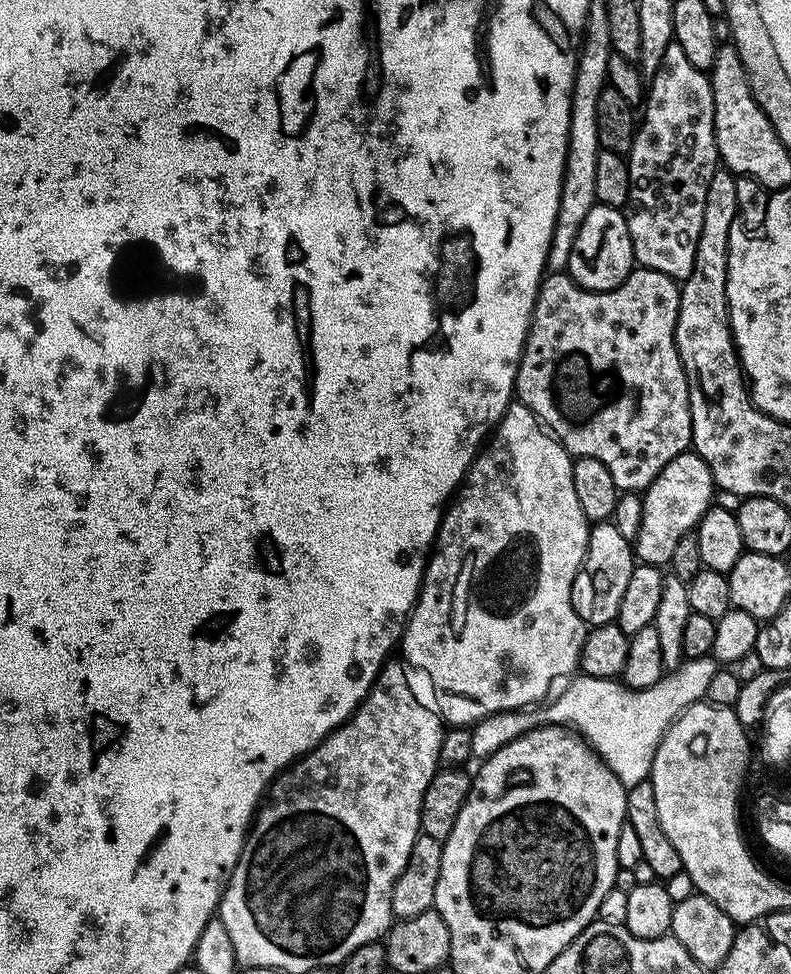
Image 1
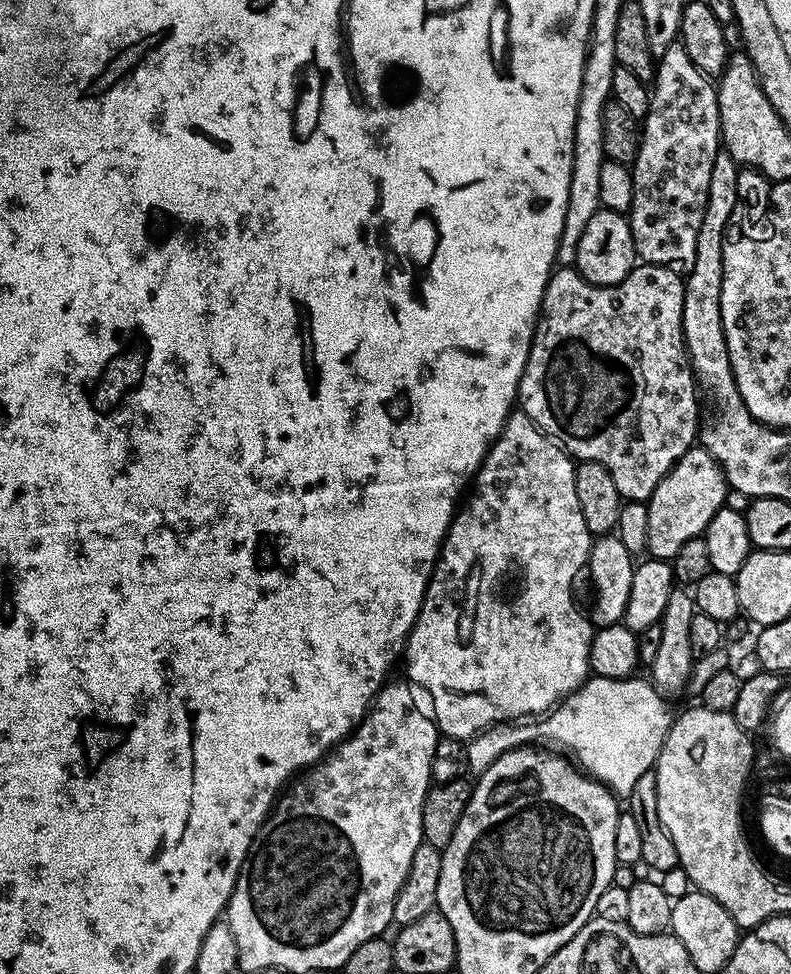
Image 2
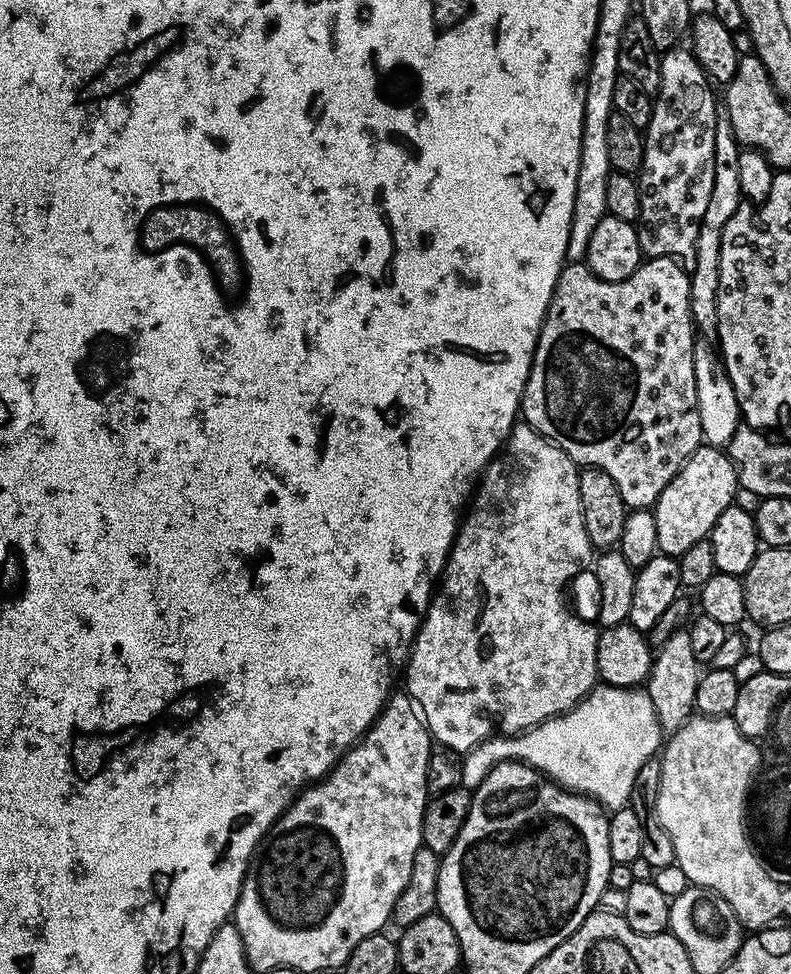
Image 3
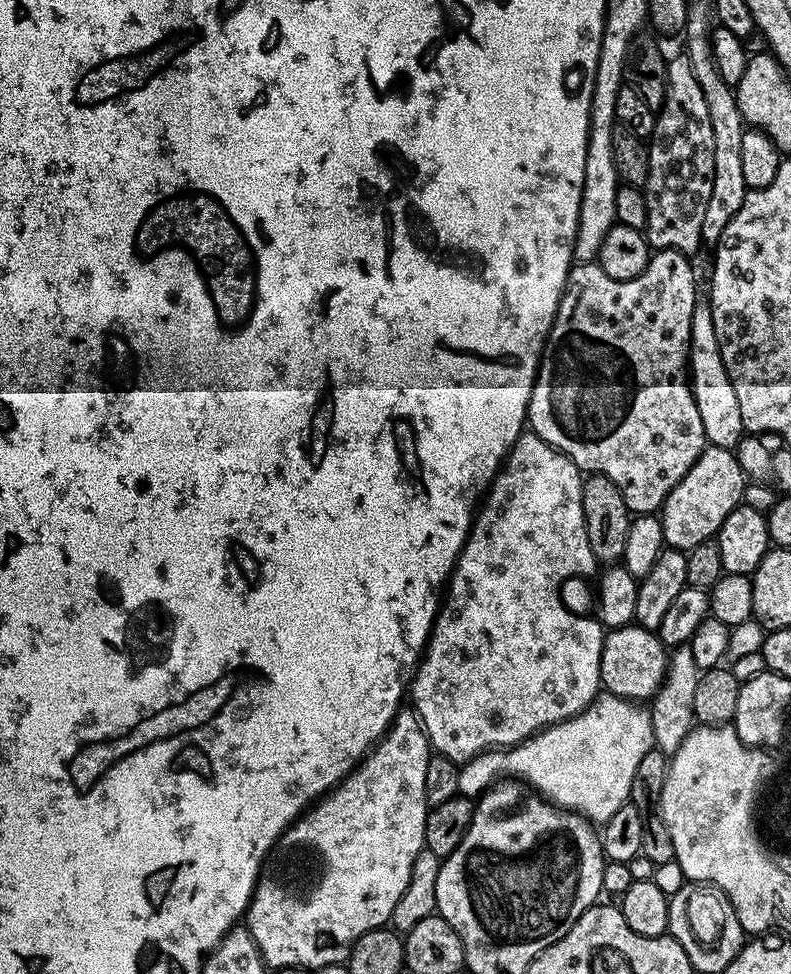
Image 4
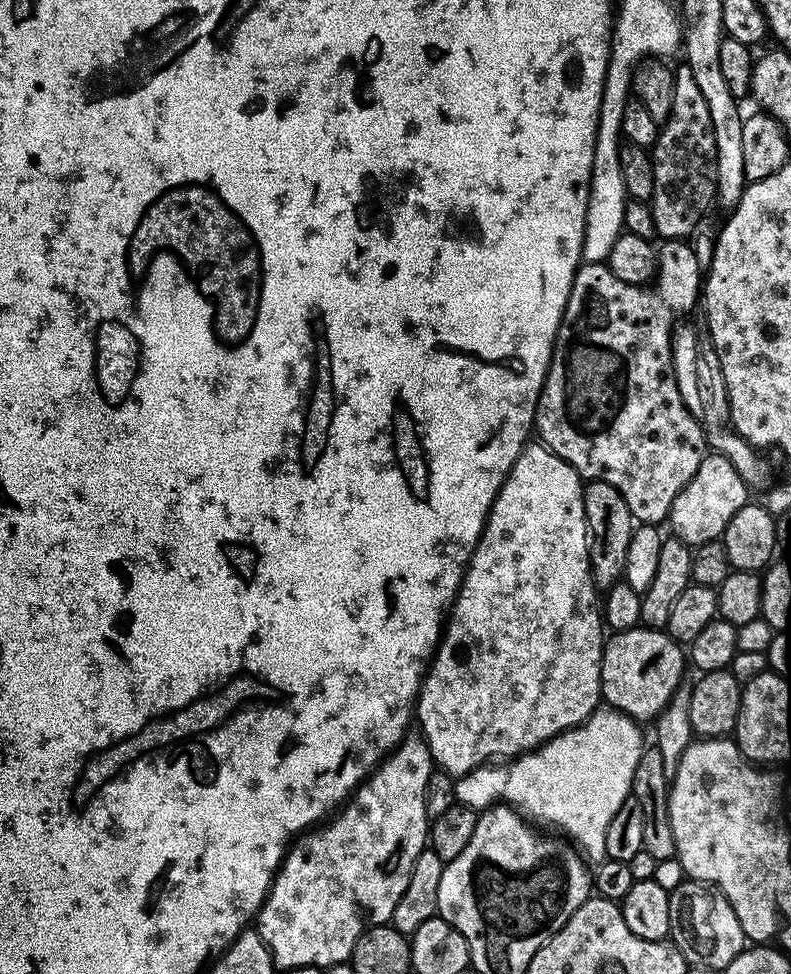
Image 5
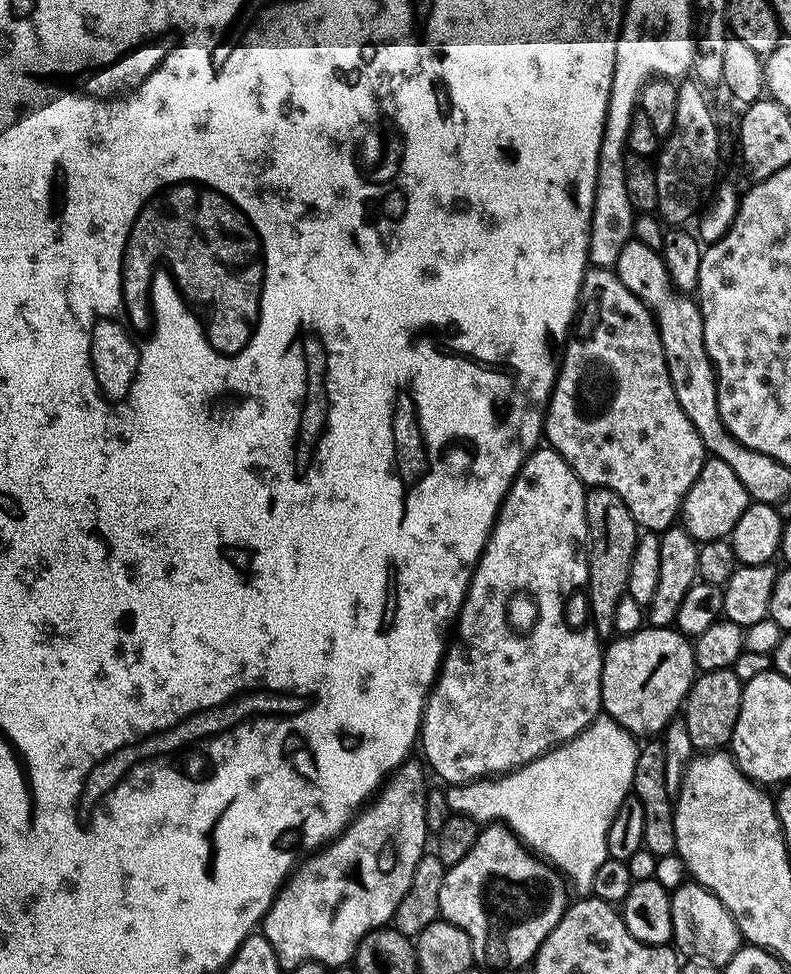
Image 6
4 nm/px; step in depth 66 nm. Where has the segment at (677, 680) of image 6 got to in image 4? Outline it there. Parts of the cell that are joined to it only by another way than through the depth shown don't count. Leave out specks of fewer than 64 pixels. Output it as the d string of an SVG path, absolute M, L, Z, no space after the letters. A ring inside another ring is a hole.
M635 623L605 631L600 663L600 682L603 691L613 692L623 700L647 701L655 695L664 680L668 659L669 653L659 636Z

